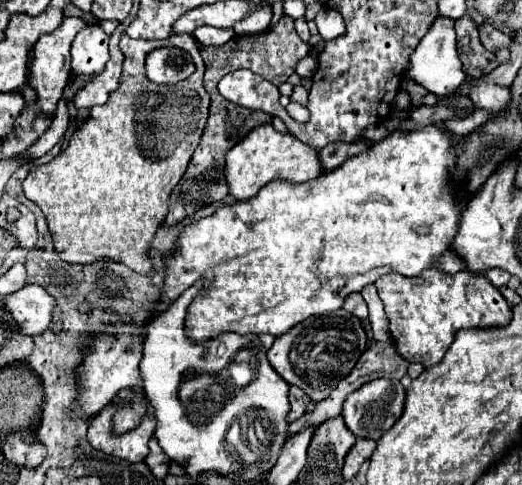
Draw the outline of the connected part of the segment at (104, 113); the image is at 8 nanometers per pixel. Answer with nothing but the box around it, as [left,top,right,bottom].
[22,34,210,276]

